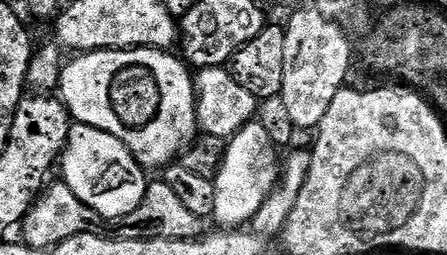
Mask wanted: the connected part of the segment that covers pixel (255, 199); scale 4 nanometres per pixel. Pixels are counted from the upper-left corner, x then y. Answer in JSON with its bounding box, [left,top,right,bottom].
[212,122,282,230]

